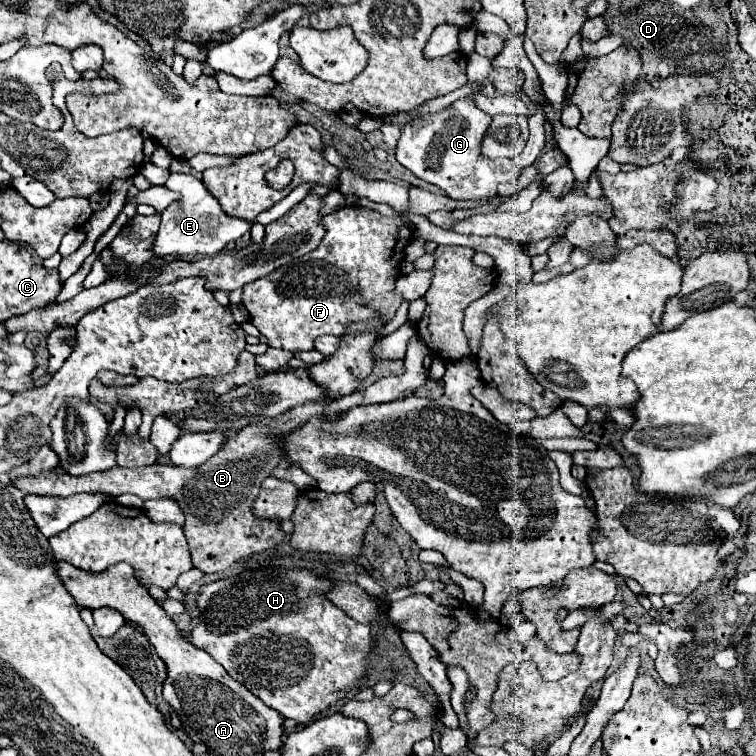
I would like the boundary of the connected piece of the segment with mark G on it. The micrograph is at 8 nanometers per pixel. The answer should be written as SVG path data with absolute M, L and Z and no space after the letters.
M456 101L452 103L448 109L432 113L432 115L424 115L416 121L412 121L410 125L406 125L402 129L402 135L398 139L396 145L396 161L400 165L404 165L408 171L412 171L418 179L424 179L426 183L432 183L436 187L440 187L450 199L484 199L484 197L494 197L494 195L514 195L518 191L522 191L524 187L528 187L532 183L534 177L534 169L526 167L524 175L516 169L512 159L484 159L480 153L482 147L482 137L490 125L492 117L480 109L476 109L476 105L472 101Z

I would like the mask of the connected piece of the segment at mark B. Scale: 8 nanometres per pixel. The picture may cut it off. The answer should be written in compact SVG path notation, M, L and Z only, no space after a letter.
M318 401L318 405L298 405L298 409L290 409L290 413L254 421L252 425L240 429L234 437L230 437L222 445L222 449L198 469L182 469L182 465L174 463L154 463L140 469L114 467L100 473L72 477L64 469L56 467L52 471L42 471L36 477L24 477L12 483L24 493L34 495L68 497L76 493L102 491L114 497L122 493L132 493L140 499L176 499L186 515L184 535L188 539L192 565L202 573L216 573L234 565L242 557L274 549L278 543L284 541L286 533L280 529L278 519L262 519L256 517L252 511L262 481L278 467L278 463L286 455L282 453L282 441L270 441L270 437L286 437L286 433L290 433L294 425L304 425L310 417L324 415L326 405L326 401Z

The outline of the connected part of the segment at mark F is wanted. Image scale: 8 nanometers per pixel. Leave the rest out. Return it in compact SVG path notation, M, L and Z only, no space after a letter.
M346 205L330 215L324 215L322 221L326 225L326 235L314 251L242 287L242 305L250 313L250 321L268 339L270 347L292 353L312 351L314 339L320 335L328 333L344 337L354 323L372 323L374 319L382 319L380 323L392 321L404 301L404 297L396 293L396 279L402 275L400 263L404 259L404 247L412 239L412 231L402 221L400 211L396 211L392 217L386 217L362 205Z

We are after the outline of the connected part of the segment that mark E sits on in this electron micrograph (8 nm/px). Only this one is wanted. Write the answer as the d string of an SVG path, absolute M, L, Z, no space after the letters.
M170 173L170 179L166 181L166 187L172 191L182 193L182 199L178 203L172 203L164 213L162 213L162 225L156 235L154 243L154 253L158 257L166 255L216 255L220 253L230 241L236 241L244 233L250 231L250 223L244 219L228 217L220 203L208 193L204 183L196 179L194 175L186 173Z

